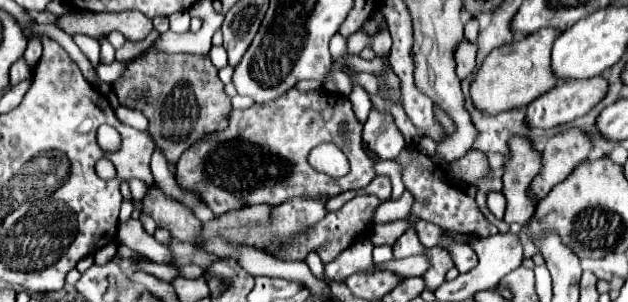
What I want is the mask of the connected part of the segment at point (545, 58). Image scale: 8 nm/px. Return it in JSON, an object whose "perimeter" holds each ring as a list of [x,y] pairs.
{"perimeter":[[[539,29],[539,33],[531,33],[519,41],[493,49],[485,57],[479,71],[473,75],[469,87],[473,105],[485,115],[499,115],[511,109],[527,107],[533,99],[553,89],[557,79],[551,71],[551,47],[557,35],[557,29]]]}

